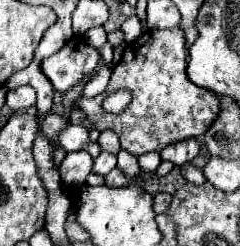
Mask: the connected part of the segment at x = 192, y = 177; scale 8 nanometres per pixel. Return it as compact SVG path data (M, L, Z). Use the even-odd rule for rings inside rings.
M183 164L183 166L179 166L179 170L181 170L181 174L187 182L193 182L193 184L203 184L205 182L203 172L199 168L191 166L191 164Z

